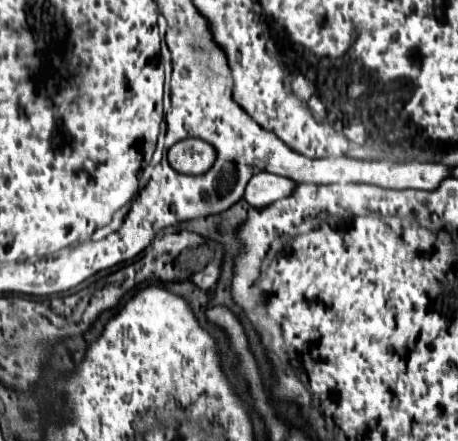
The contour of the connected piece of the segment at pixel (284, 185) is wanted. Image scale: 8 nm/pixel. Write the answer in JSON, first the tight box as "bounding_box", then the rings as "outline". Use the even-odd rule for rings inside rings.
{"bounding_box":[245,173,295,207],"outline":[[[257,173],[253,175],[253,185],[247,185],[245,189],[245,201],[251,207],[267,207],[275,203],[277,199],[289,197],[295,189],[295,183],[291,179],[269,175],[269,173]]]}

